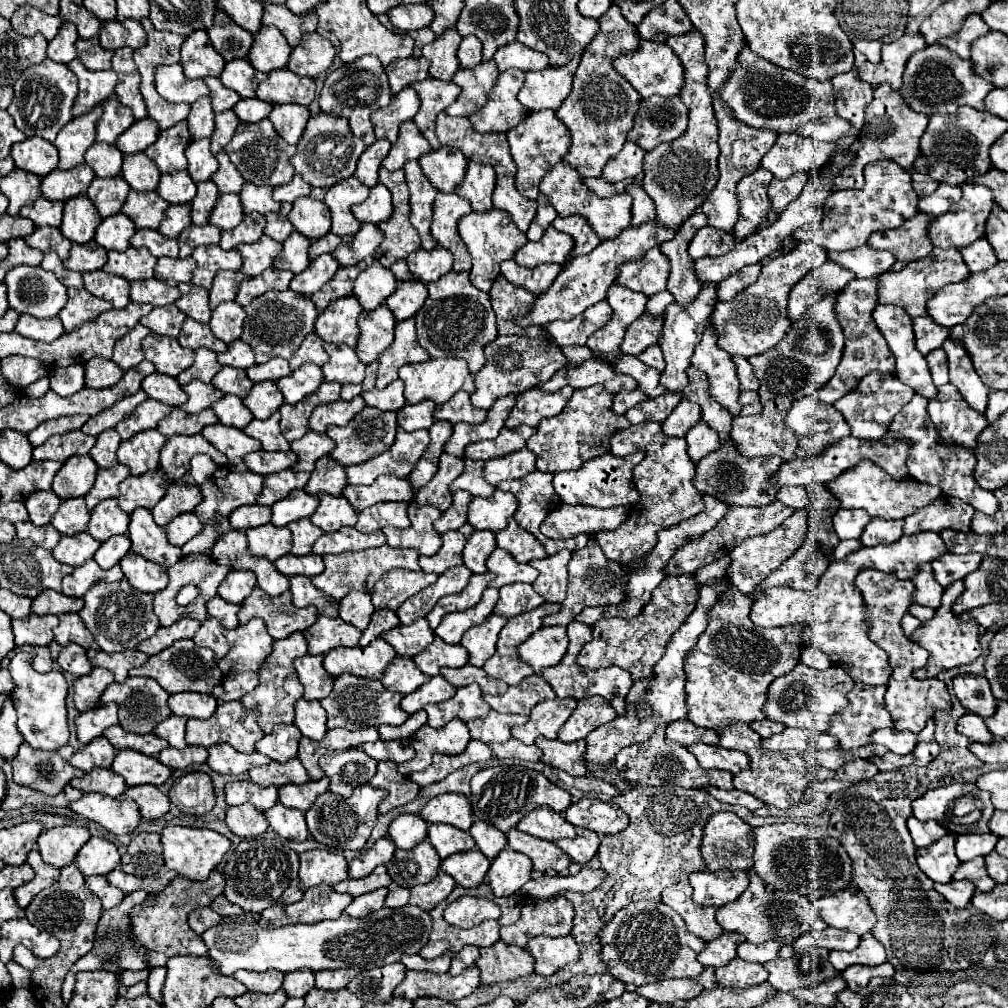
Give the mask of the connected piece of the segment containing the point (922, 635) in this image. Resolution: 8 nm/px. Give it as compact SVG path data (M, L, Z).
M954 581L950 583L950 587L944 589L944 597L942 597L942 605L936 609L936 615L930 619L930 621L924 621L912 635L912 643L918 643L920 647L924 647L930 657L928 657L928 663L922 667L922 669L916 669L914 671L914 677L916 679L928 679L928 677L936 677L938 673L942 671L948 671L952 667L960 667L960 665L966 665L966 663L972 663L980 657L982 649L980 649L980 643L978 643L978 637L980 637L980 631L978 631L978 625L974 621L968 621L968 623L962 623L956 619L956 615L950 611L952 603L958 599L958 595L964 591L964 583L962 581Z

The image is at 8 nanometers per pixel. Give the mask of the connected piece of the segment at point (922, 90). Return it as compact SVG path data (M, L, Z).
M934 43L934 45L928 45L926 49L916 51L906 61L900 95L912 111L924 113L924 115L936 115L936 113L954 113L962 105L982 111L984 97L992 89L994 87L986 79L974 75L968 59L960 59L952 51L946 51L946 47Z

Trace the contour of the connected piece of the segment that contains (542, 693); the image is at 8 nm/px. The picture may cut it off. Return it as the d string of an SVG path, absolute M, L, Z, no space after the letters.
M532 675L530 679L524 679L520 685L508 687L504 695L484 695L484 701L500 713L522 713L530 715L532 707L540 701L554 699L554 689L550 683L542 679L542 675Z

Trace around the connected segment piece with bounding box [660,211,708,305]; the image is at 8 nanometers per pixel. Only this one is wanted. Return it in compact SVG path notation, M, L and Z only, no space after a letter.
M698 211L680 225L680 229L672 241L666 241L660 247L660 251L668 257L668 261L672 265L666 289L674 295L674 299L678 303L684 303L684 305L690 303L692 299L696 299L700 285L702 285L694 273L694 261L690 259L690 255L684 255L684 251L688 249L688 243L696 235L696 231L706 225L708 225L706 215L702 215L702 211Z

